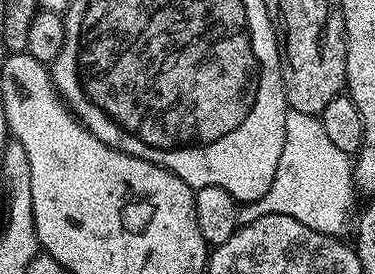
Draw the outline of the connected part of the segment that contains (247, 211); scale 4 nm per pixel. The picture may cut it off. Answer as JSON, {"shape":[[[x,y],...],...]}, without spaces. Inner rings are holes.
{"shape":[[[288,109],[285,144],[281,148],[281,160],[277,160],[273,184],[265,196],[239,206],[239,221],[246,224],[257,220],[262,214],[284,214],[293,216],[293,220],[301,220],[305,228],[339,236],[350,222],[352,225],[356,213],[355,194],[357,187],[352,155],[341,152],[341,148],[330,142],[322,121],[316,115]]]}

